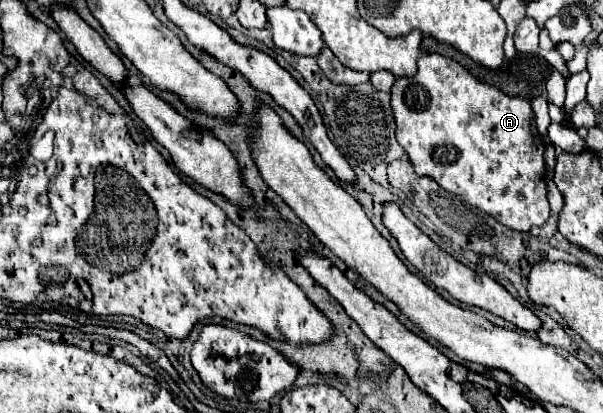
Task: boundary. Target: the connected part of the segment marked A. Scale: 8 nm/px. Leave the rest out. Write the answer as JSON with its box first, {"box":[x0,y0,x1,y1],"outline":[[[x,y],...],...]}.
{"box":[392,54,548,232],"outline":[[[420,54],[416,76],[396,78],[392,86],[392,110],[396,116],[396,138],[418,174],[434,178],[444,190],[458,194],[464,202],[512,230],[528,232],[532,226],[542,226],[548,220],[544,142],[536,130],[534,110],[528,100],[506,96],[502,90],[476,80],[464,66],[450,58]]]}

